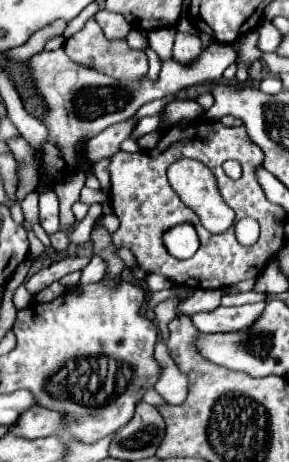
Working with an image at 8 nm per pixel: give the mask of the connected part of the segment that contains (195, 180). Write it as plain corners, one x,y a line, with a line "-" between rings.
179,159
175,165
169,167
169,183
171,187
177,191
177,195
181,197
181,201
193,209
199,219
203,219
203,225
211,231
211,233
223,233
225,229
229,229
233,225
235,213
233,209
223,201
219,189
217,189
217,181
215,175
211,173
209,167
195,163
193,159

